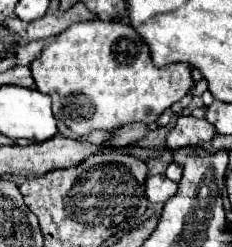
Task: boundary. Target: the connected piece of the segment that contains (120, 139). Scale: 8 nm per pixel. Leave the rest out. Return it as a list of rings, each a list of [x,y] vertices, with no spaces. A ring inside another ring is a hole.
[[[132,123],[132,125],[126,125],[118,131],[114,131],[114,139],[110,141],[110,145],[114,147],[126,147],[126,145],[134,145],[136,141],[144,139],[148,135],[148,125],[144,123]]]

